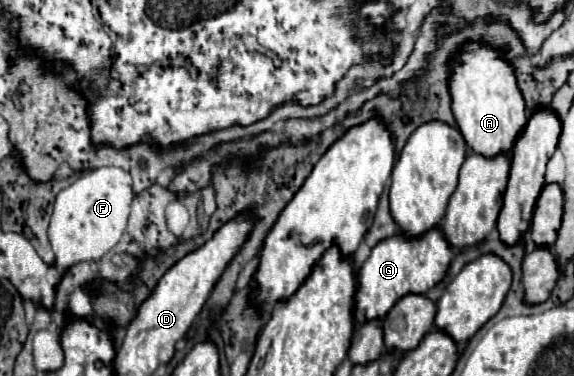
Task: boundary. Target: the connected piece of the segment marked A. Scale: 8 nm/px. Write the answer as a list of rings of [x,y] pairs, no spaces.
[[[467,44],[455,60],[449,92],[457,128],[467,146],[485,158],[511,154],[517,138],[527,126],[527,110],[521,92],[517,90],[513,68],[499,58],[499,52],[489,50],[483,44]]]

